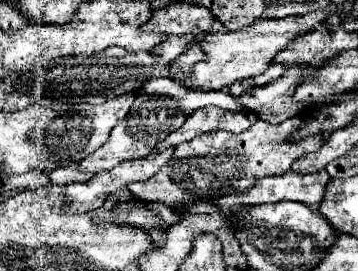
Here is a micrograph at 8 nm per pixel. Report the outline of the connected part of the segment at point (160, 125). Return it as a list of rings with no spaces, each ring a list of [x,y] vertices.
[[[139,91],[129,115],[123,121],[119,121],[119,125],[111,131],[109,141],[79,163],[81,171],[101,173],[101,171],[113,169],[115,165],[119,165],[123,161],[133,161],[133,159],[147,157],[155,149],[155,145],[159,143],[159,137],[163,141],[169,133],[177,131],[185,123],[185,117],[187,117],[187,113],[183,111],[179,101],[175,101],[167,95],[147,95],[147,93]]]

